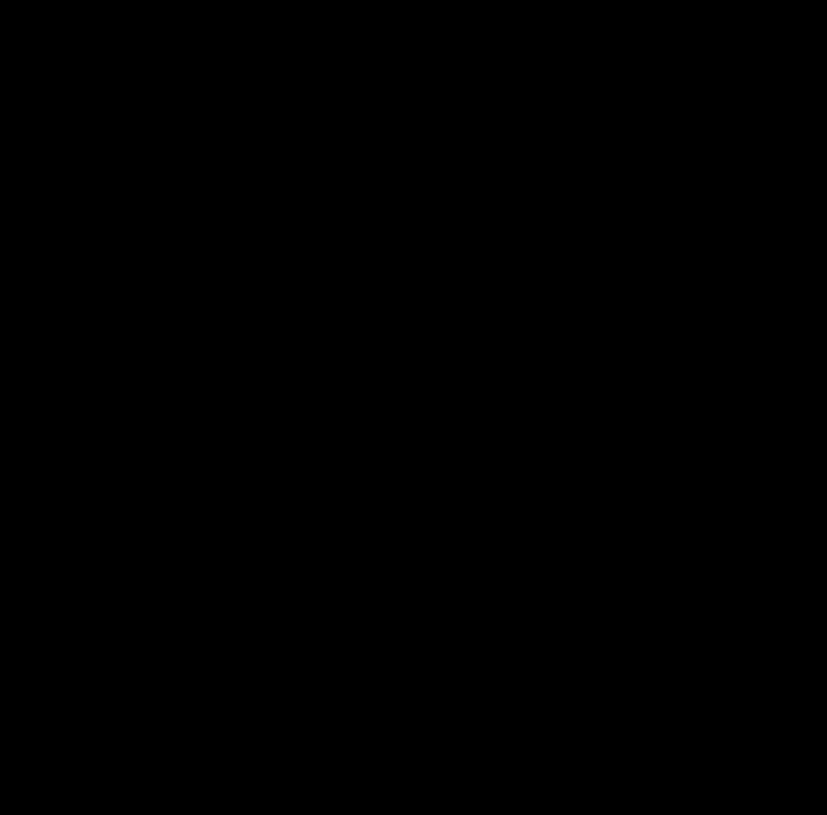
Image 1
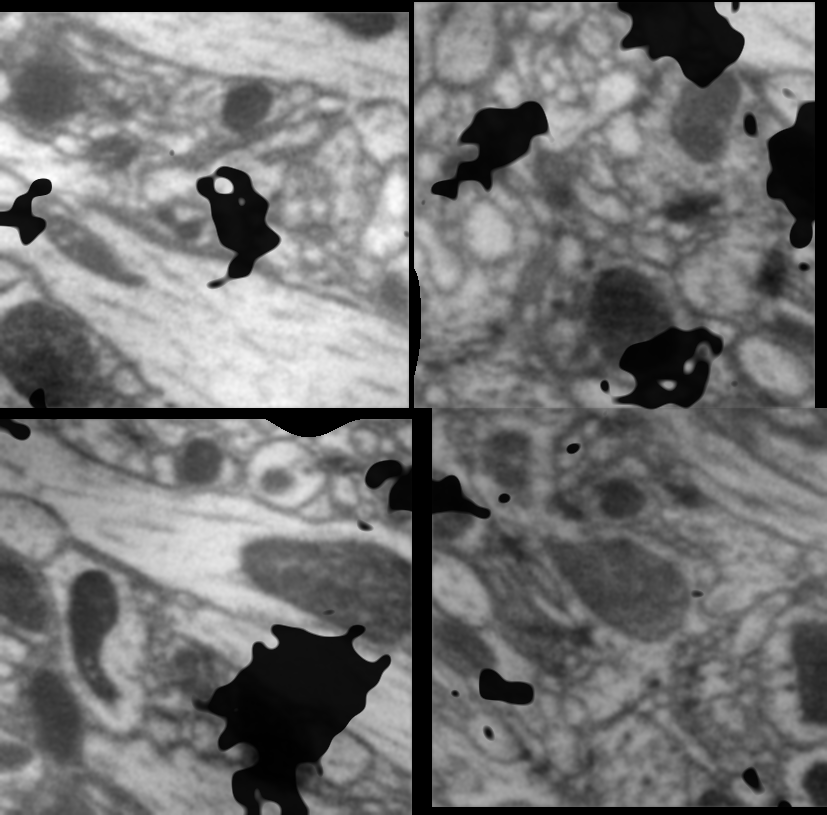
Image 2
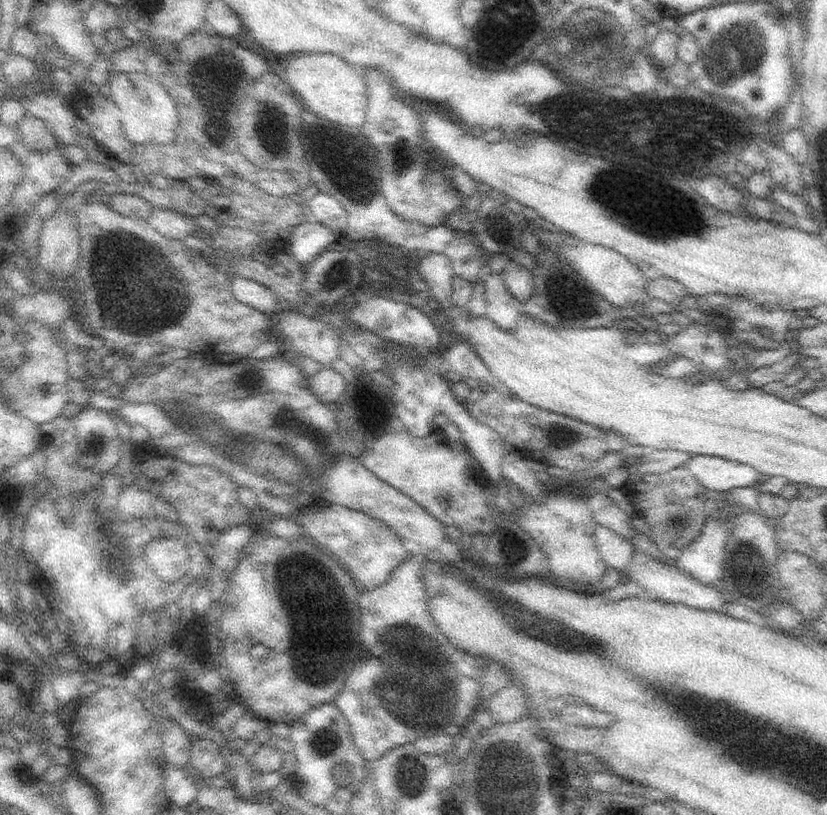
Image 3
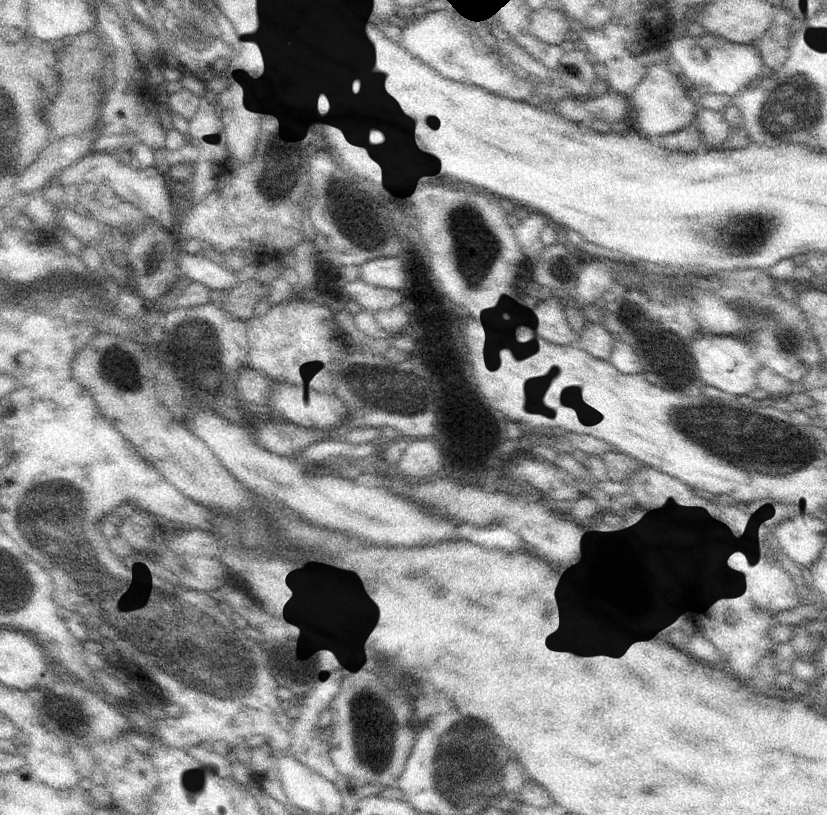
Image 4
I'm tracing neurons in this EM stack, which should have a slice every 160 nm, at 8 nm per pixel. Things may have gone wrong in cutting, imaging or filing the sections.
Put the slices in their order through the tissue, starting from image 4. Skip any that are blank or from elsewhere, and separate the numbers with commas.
4, 2, 3

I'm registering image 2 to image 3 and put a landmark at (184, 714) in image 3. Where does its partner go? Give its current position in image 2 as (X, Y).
(693, 735)

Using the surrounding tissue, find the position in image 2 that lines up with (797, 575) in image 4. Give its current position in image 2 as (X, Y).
(377, 163)

